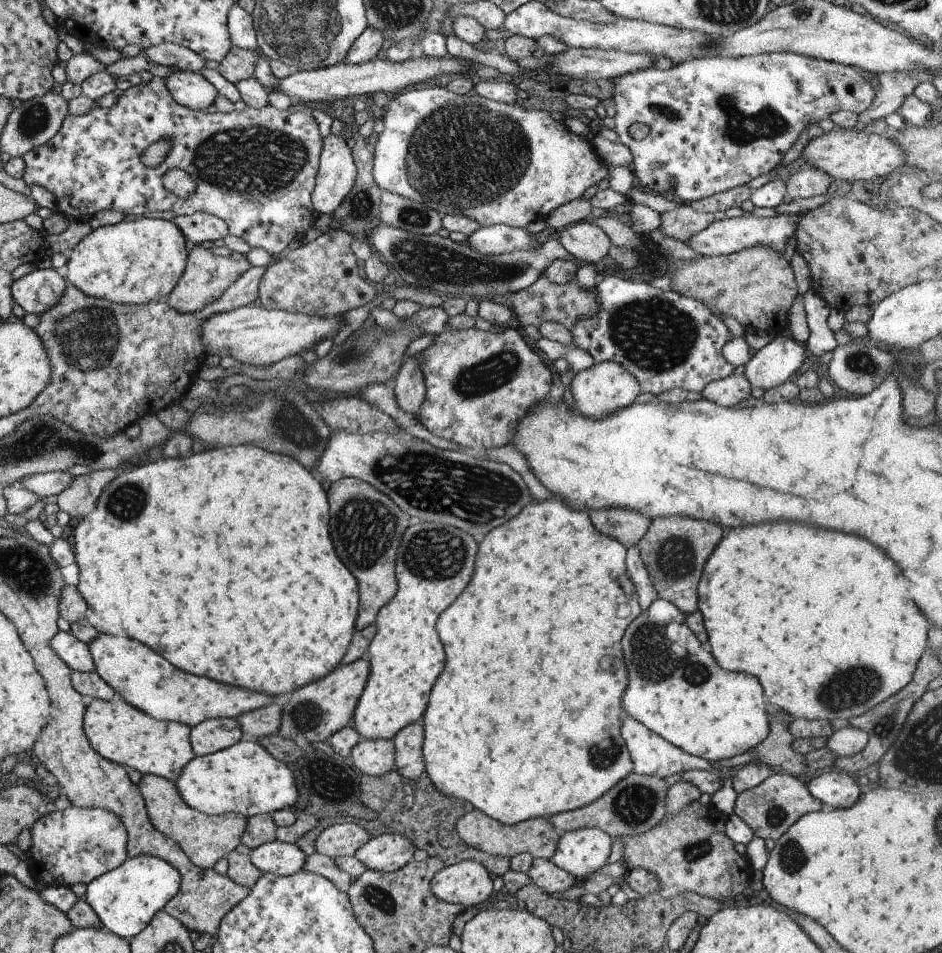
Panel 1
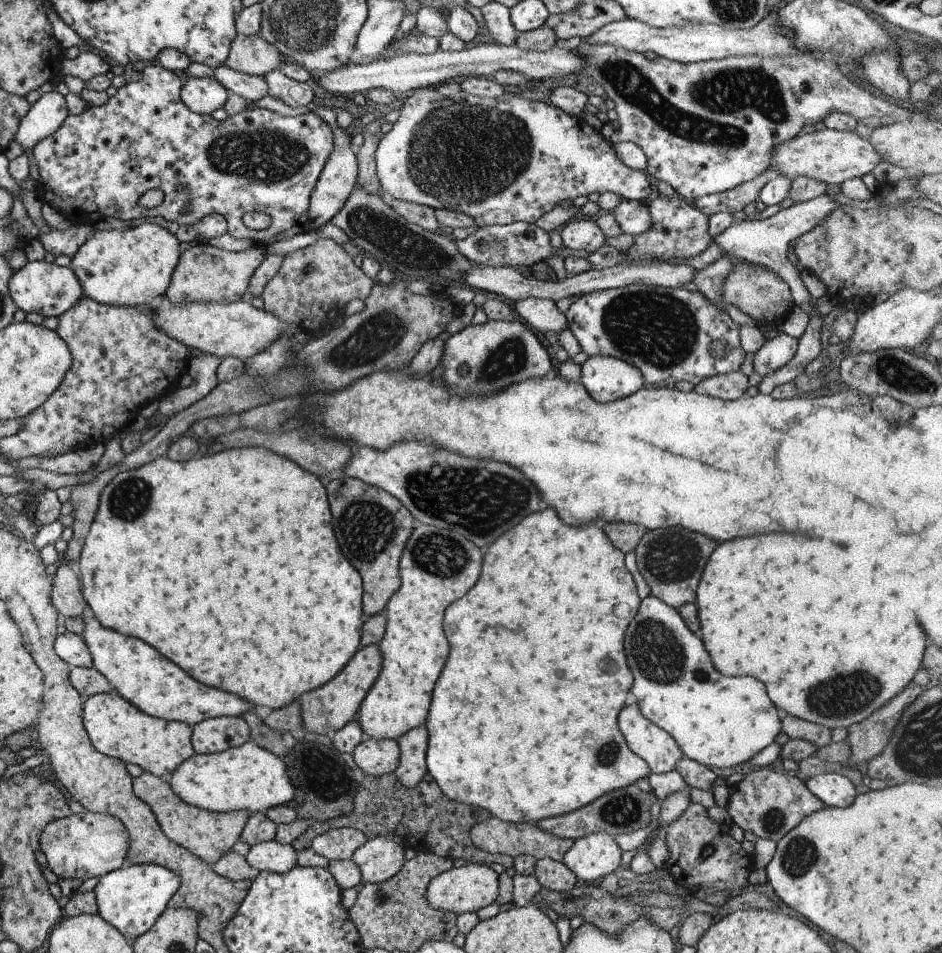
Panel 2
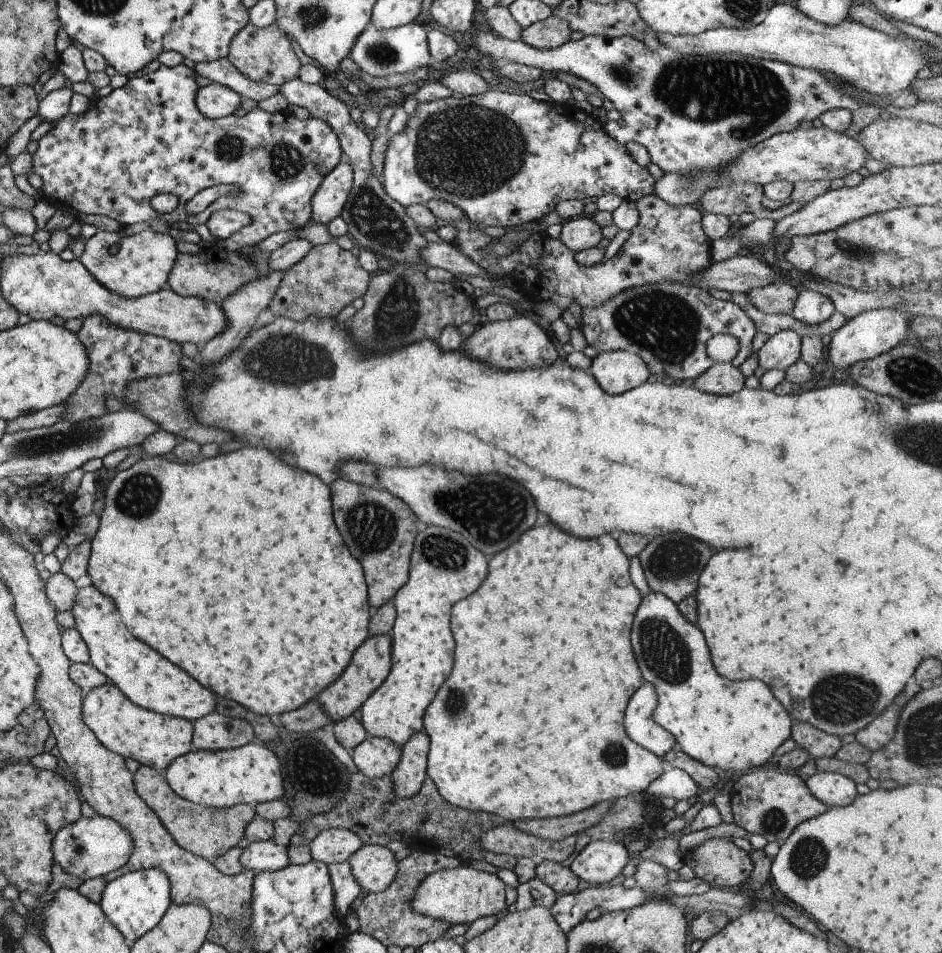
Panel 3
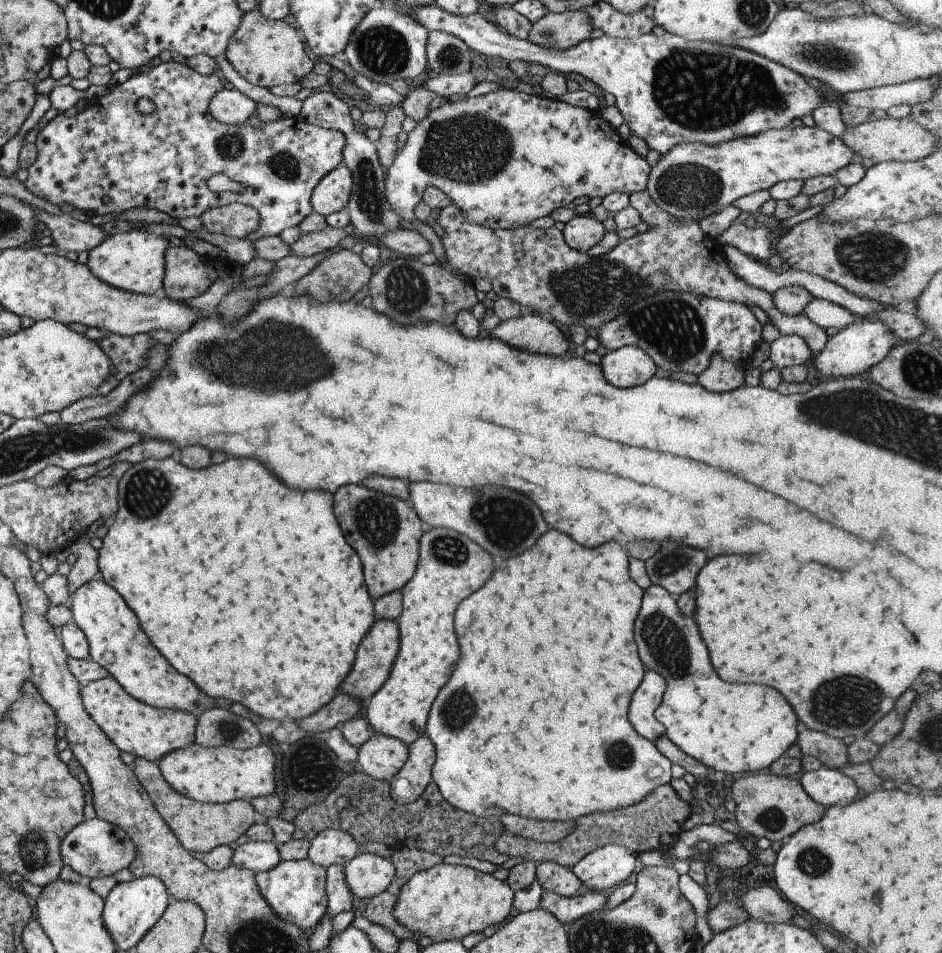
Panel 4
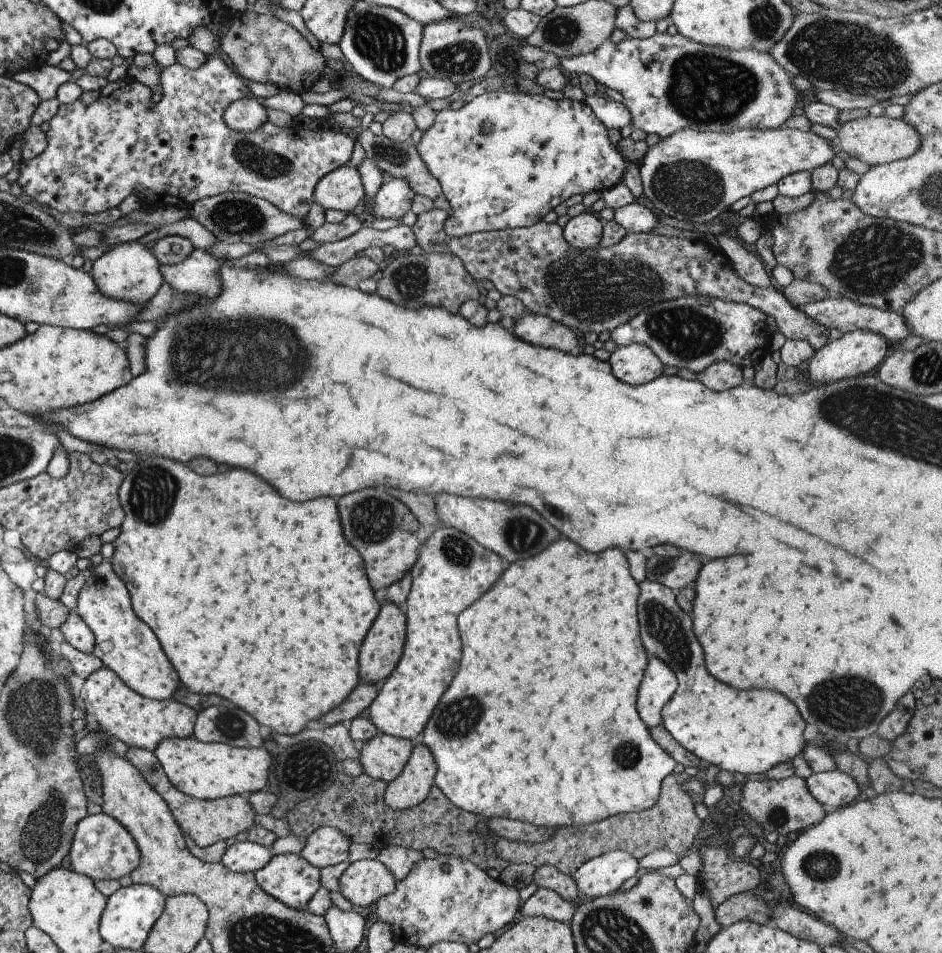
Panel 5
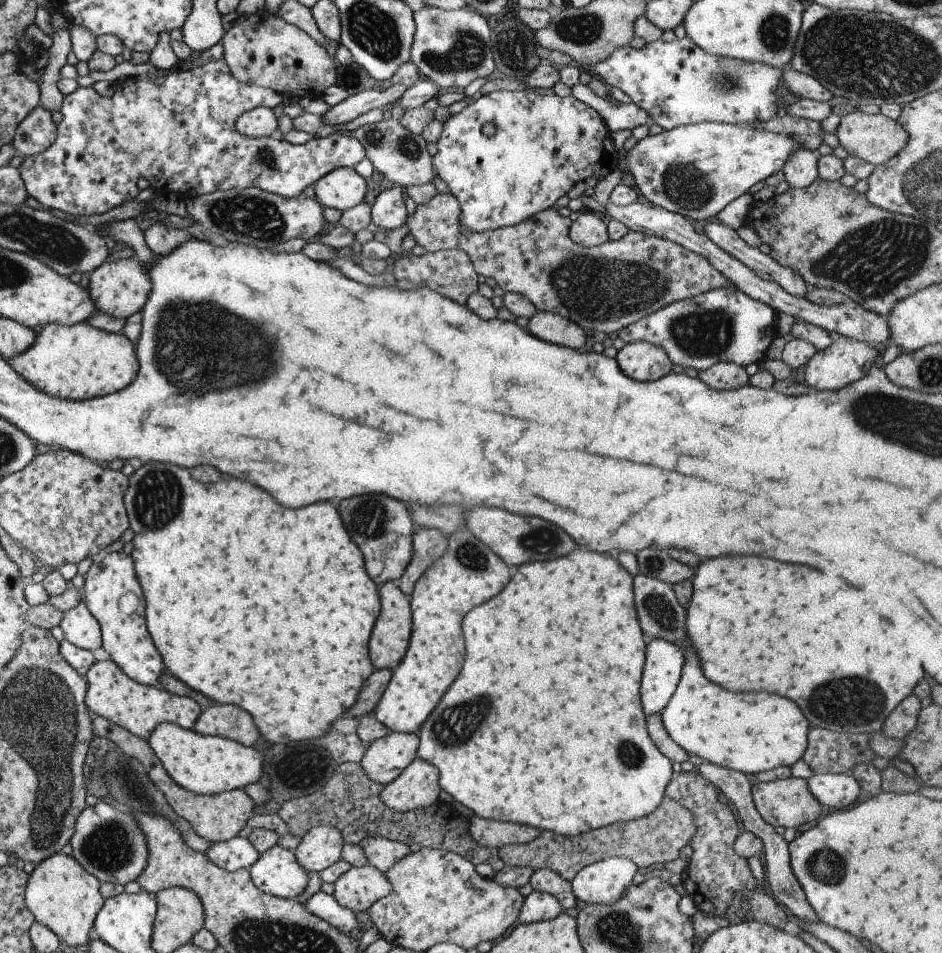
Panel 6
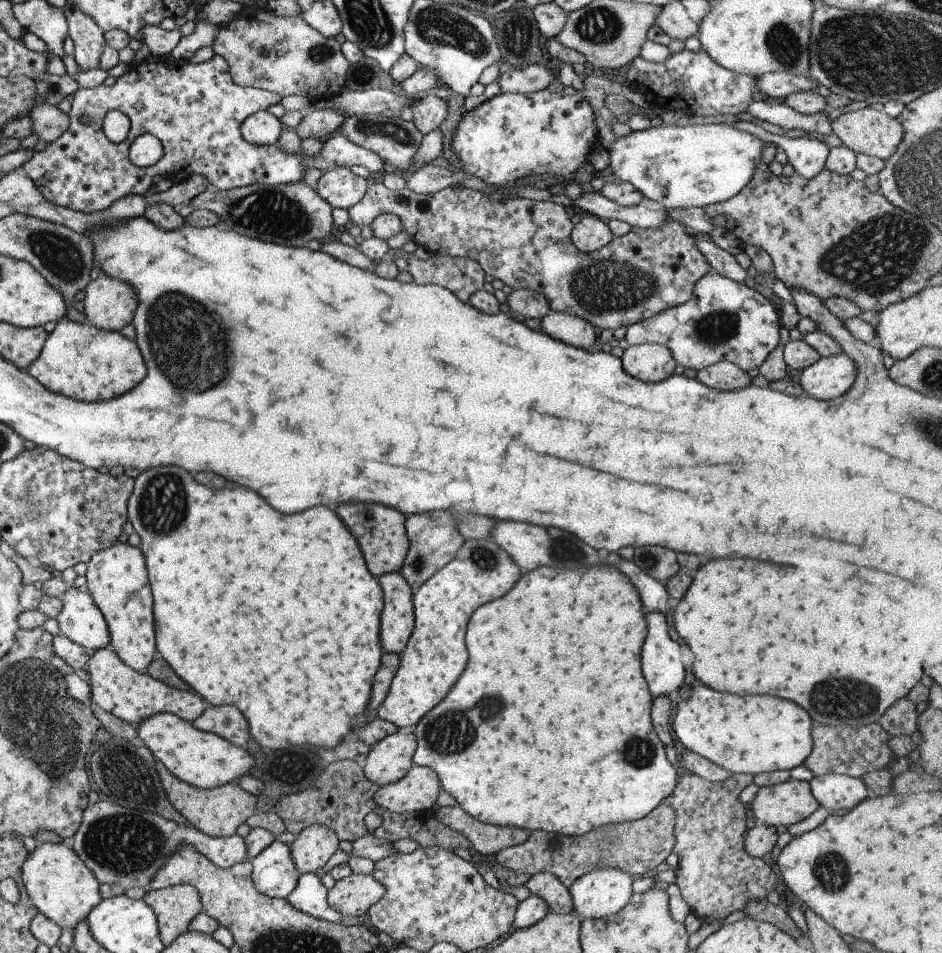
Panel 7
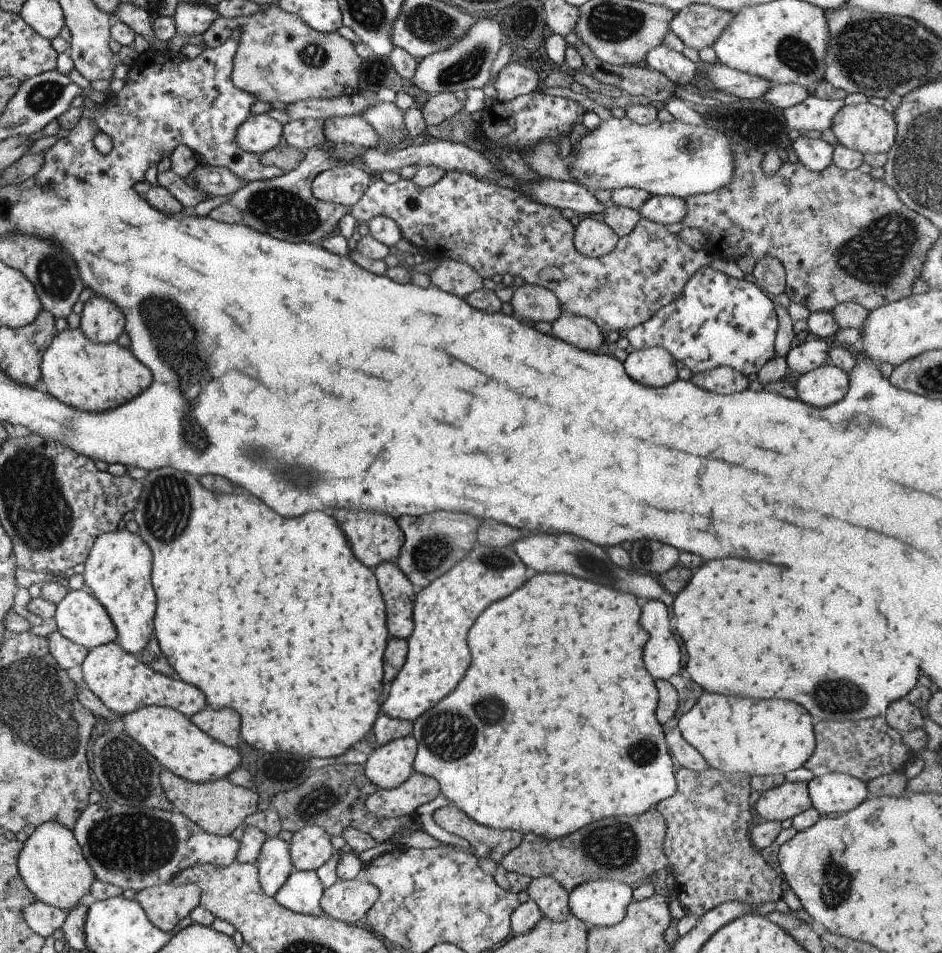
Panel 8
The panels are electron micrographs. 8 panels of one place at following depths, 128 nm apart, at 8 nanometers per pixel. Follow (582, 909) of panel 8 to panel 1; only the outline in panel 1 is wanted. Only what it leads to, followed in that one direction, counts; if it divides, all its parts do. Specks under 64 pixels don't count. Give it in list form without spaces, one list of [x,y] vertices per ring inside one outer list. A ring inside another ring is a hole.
[[[597,827],[566,832],[558,838],[551,862],[583,879],[606,864],[613,838]]]

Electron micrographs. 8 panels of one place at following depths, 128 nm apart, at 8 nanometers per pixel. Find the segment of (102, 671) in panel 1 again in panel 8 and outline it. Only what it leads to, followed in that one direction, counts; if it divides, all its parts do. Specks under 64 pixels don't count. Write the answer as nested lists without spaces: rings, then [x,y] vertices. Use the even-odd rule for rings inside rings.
[[[125,528],[101,533],[93,541],[84,562],[83,580],[91,588],[91,594],[107,611],[108,617],[111,619],[117,633],[115,642],[125,652],[135,656],[140,654],[154,630],[155,595],[150,581],[151,569],[152,552],[149,550],[149,547],[138,534],[131,533]]]

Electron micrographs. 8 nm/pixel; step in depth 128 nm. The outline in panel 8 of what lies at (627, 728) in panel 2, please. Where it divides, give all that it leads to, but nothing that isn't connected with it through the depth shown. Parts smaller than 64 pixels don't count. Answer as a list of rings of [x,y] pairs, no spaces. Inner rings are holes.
[[[648,600],[640,605],[639,626],[648,634],[642,648],[647,672],[655,679],[665,679],[682,672],[683,651],[672,629],[669,608],[661,601]]]

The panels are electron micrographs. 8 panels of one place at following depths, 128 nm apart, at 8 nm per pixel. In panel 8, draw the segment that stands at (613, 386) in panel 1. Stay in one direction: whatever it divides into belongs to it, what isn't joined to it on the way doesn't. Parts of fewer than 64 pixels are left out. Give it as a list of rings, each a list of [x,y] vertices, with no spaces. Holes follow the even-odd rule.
[[[663,347],[634,350],[623,361],[623,368],[643,386],[667,386],[677,376],[675,360]]]

